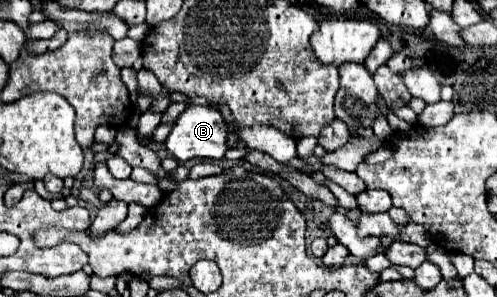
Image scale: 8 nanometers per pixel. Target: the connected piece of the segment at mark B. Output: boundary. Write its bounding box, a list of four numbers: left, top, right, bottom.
[166,105,228,163]

